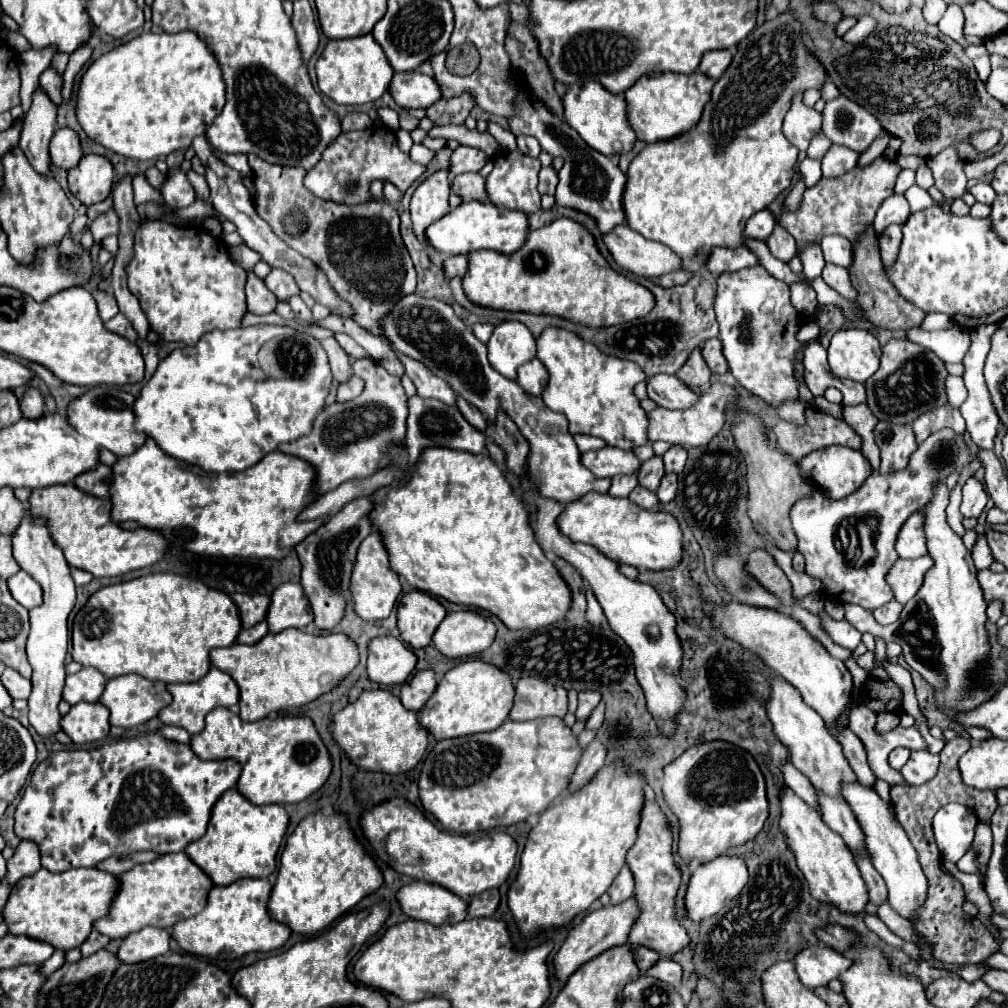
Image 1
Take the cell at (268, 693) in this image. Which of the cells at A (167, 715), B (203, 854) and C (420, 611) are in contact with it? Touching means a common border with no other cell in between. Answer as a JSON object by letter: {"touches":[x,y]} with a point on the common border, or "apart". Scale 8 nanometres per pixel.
{"A":{"touches":[231,679]},"B":"apart","C":"apart"}

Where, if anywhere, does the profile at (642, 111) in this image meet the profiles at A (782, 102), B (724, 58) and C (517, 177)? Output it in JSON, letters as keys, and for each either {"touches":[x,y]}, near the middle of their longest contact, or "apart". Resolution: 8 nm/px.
{"A":{"touches":[701,114]},"B":{"touches":[707,75]},"C":"apart"}

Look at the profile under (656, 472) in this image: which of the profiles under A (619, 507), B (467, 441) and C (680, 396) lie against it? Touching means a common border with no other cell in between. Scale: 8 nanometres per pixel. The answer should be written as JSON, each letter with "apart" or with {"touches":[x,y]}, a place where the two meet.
{"A":"apart","B":"apart","C":"apart"}

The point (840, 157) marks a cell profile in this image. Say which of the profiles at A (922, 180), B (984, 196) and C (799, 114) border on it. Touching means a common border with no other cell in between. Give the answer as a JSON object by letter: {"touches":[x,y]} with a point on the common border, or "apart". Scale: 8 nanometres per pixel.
{"A":"apart","B":"apart","C":"apart"}

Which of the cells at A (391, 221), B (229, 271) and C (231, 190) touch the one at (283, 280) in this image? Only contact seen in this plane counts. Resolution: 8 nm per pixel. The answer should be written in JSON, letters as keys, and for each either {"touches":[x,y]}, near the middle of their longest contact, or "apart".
{"A":"apart","B":"apart","C":{"touches":[291,275]}}

